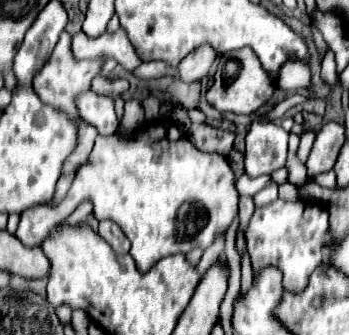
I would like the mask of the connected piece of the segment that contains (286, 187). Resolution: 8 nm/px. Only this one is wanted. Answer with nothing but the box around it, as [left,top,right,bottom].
[278,182,301,201]

